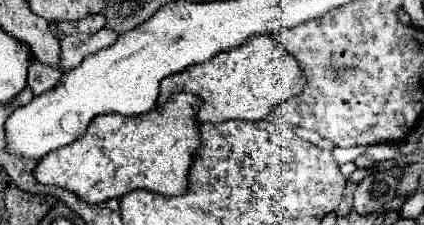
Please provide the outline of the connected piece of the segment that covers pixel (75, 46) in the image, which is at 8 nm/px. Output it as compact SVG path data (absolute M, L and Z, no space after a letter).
M99 30L93 36L87 34L69 34L69 36L61 36L59 44L61 44L61 60L59 60L59 68L63 72L73 70L77 64L83 62L83 58L87 58L89 54L111 46L111 42L117 40L117 32L111 30Z

